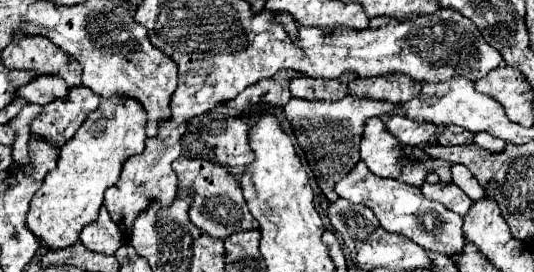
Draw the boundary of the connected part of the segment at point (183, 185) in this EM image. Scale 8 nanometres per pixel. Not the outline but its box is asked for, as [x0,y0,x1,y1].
[172,157,258,239]

